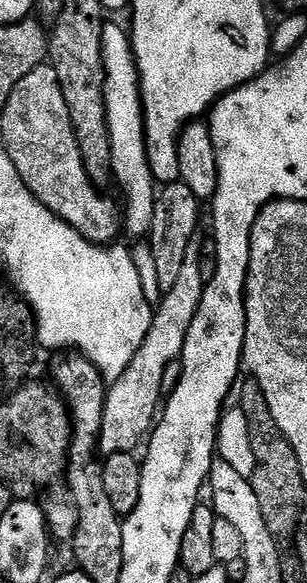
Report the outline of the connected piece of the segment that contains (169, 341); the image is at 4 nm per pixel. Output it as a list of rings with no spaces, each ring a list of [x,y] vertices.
[[[195,238],[190,241],[190,249],[186,249],[186,265],[182,265],[178,285],[174,285],[174,289],[163,292],[155,308],[150,333],[146,333],[146,341],[142,341],[138,353],[134,353],[134,361],[130,361],[126,373],[122,373],[122,377],[118,377],[107,388],[98,444],[101,456],[107,457],[127,451],[135,452],[136,446],[140,442],[141,446],[149,438],[162,407],[163,377],[167,367],[179,360],[182,349],[186,345],[186,333],[190,333],[194,313],[198,313],[198,305],[202,305],[204,285],[200,268],[200,239]]]

